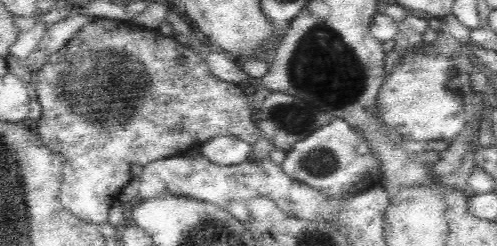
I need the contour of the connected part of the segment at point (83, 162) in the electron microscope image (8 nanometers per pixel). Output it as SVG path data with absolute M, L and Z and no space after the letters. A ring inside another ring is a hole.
M97 18L81 28L31 80L43 114L39 120L41 142L65 160L61 206L89 224L107 224L109 210L117 202L121 190L135 178L137 170L161 158L185 156L191 148L201 148L211 138L231 134L255 146L259 130L255 126L255 108L251 98L231 82L223 82L211 74L207 58L201 58L189 46L179 44L171 36L159 34L155 28L141 28L127 22Z

